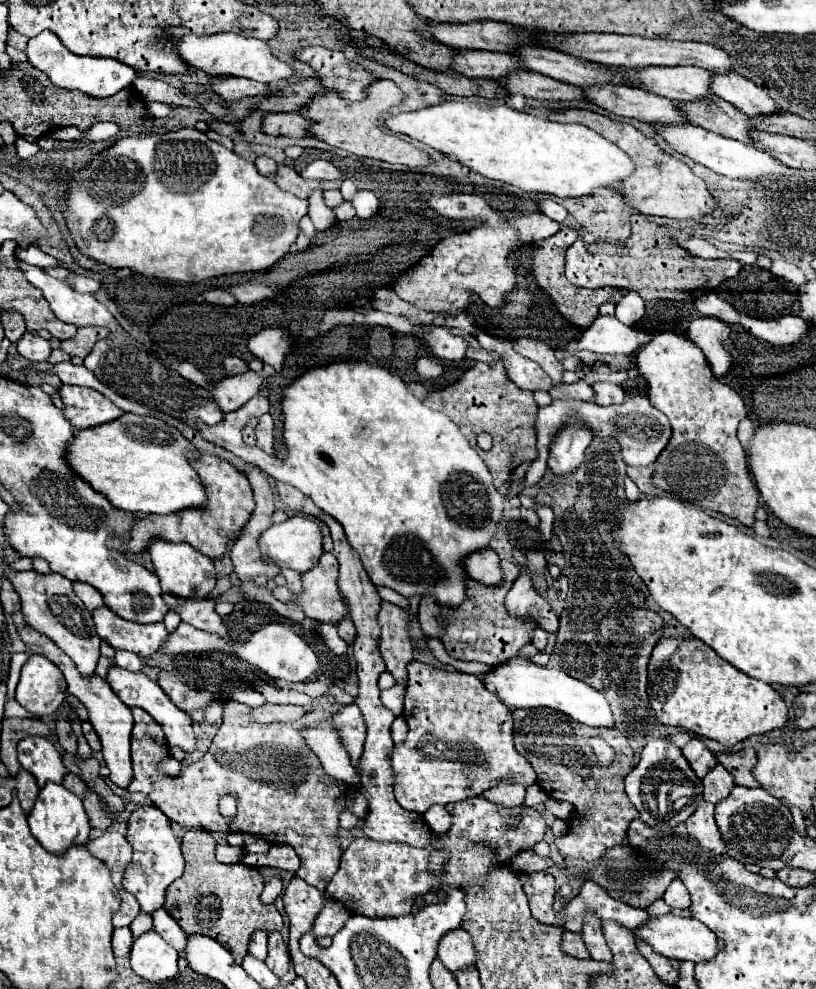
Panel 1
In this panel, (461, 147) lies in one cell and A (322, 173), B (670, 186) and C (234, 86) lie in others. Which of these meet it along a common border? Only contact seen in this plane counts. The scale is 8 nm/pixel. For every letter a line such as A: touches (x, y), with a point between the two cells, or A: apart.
A: apart
B: touches (603, 137)
C: apart

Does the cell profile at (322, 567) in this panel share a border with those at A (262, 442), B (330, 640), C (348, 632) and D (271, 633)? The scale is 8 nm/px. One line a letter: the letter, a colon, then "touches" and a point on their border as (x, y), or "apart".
A: apart
B: touches (327, 622)
C: touches (344, 615)
D: apart

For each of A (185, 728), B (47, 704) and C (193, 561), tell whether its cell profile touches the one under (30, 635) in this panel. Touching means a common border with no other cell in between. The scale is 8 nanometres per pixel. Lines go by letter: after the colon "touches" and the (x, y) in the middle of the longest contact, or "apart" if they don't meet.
A: touches (117, 695)
B: touches (55, 665)
C: apart

